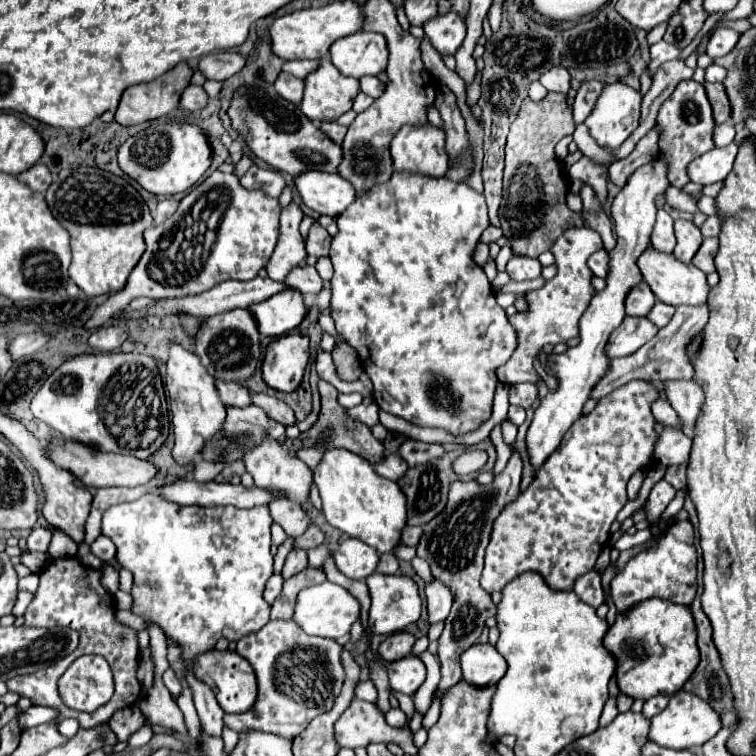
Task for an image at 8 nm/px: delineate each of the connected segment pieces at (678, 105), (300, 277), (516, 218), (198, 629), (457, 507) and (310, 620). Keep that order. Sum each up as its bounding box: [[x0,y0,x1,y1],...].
[[656,81,714,187],[286,265,322,310],[500,93,584,257],[102,493,274,737],[418,451,522,699],[292,581,360,639]]

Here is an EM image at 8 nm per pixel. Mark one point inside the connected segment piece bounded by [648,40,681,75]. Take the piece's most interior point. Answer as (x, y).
(661, 52)

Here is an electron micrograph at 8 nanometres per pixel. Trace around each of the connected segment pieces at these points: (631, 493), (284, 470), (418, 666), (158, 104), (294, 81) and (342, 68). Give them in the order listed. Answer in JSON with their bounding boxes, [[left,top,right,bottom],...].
[[628,473,644,501],[242,437,312,503],[388,655,426,695],[116,63,192,127],[274,73,304,105],[330,33,388,77]]

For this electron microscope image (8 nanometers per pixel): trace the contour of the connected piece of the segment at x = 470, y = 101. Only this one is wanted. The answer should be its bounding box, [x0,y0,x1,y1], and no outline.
[466,71,482,106]

